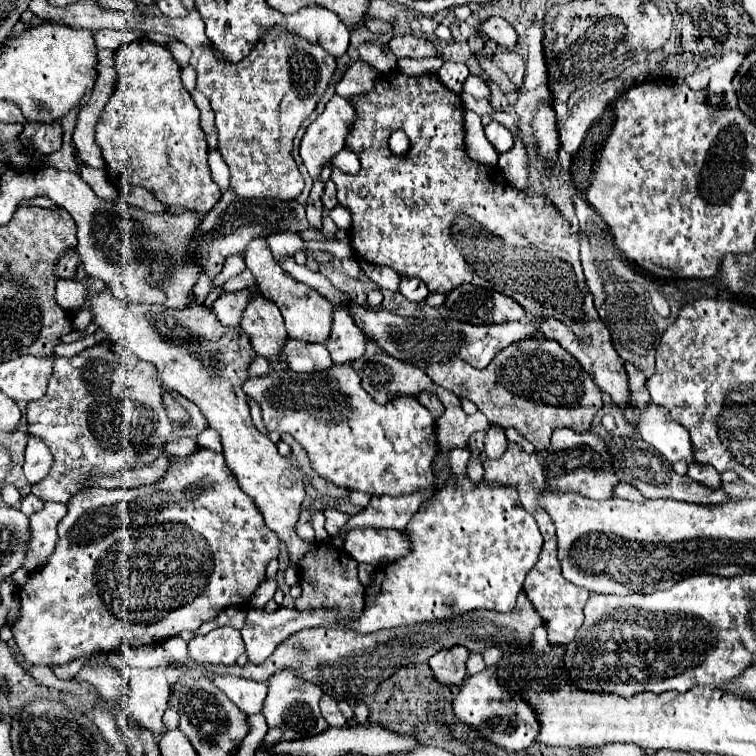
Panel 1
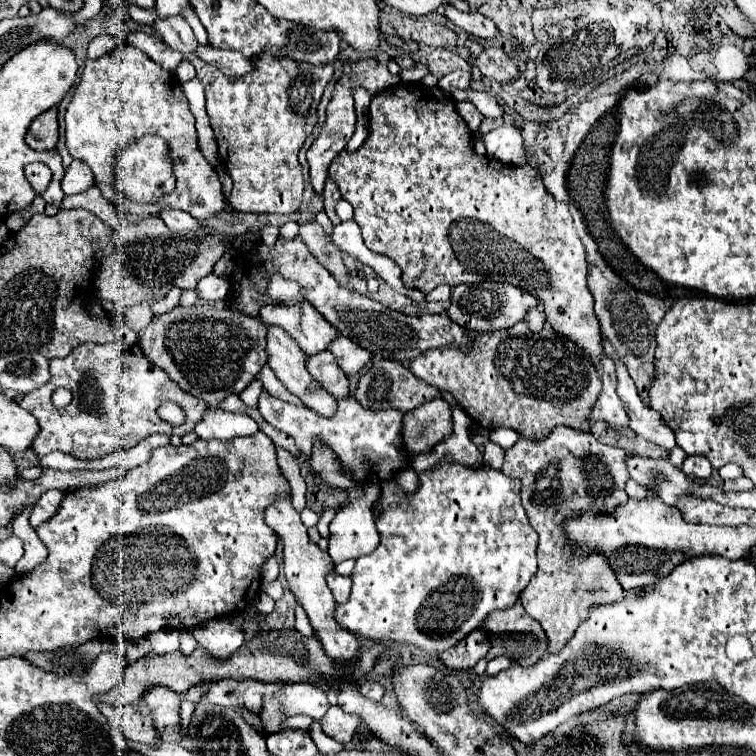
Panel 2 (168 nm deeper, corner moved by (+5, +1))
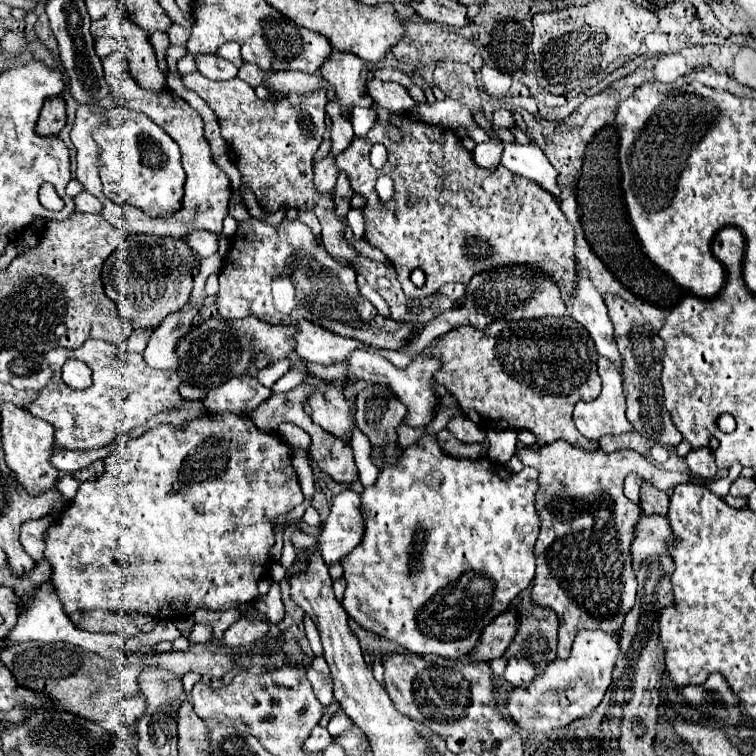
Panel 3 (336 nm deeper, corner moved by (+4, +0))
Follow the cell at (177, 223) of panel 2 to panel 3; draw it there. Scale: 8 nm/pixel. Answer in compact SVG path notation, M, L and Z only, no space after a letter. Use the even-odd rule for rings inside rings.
M195 230L187 236L187 242L189 246L201 256L201 258L207 258L207 256L213 256L217 254L217 240L219 236L217 234L211 234L207 230Z

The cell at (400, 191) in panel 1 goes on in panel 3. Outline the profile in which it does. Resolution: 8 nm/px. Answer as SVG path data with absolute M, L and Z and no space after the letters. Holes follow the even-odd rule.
M375 106L379 120L375 126L363 136L353 138L347 150L343 150L337 156L337 168L345 170L351 182L351 188L355 194L361 194L367 198L365 206L365 238L369 244L377 246L385 252L389 262L393 262L399 282L403 286L403 292L409 298L425 298L435 294L443 284L447 282L461 282L467 284L471 276L491 270L495 266L503 264L527 264L533 268L541 268L545 274L553 278L553 282L561 288L563 296L569 298L569 294L575 288L575 240L573 240L573 228L563 216L559 204L555 198L543 190L539 184L533 184L533 180L525 180L507 168L499 166L497 170L483 170L473 162L471 152L467 152L453 130L443 130L439 126L431 126L425 122L409 120L405 114L393 114L379 106ZM393 122L401 130L401 144L393 142L387 132L385 124ZM373 144L383 144L387 148L387 162L381 170L375 170L369 162L369 152ZM381 174L387 174L393 180L395 194L387 202L387 206L379 206L381 200L375 190L375 182ZM415 268L421 268L425 272L425 286L417 288L411 282L411 272Z

